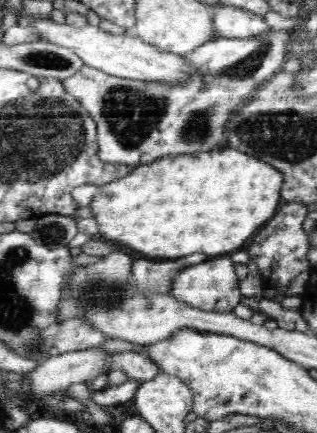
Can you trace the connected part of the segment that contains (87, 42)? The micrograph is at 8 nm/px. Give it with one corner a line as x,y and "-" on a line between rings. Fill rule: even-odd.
37,20
31,24
43,38
47,38
47,42
73,51
79,59
84,61
85,65
101,70
110,76
152,81
165,85
166,82
168,84
180,82
181,84
185,80
185,74
193,72
193,69
186,66
183,56
163,52
158,47
141,41
139,38
131,38
131,32
126,36
115,36
115,34
97,30
95,26
89,26
89,24
82,28
75,28
75,26
68,26
66,22
57,24
53,20

